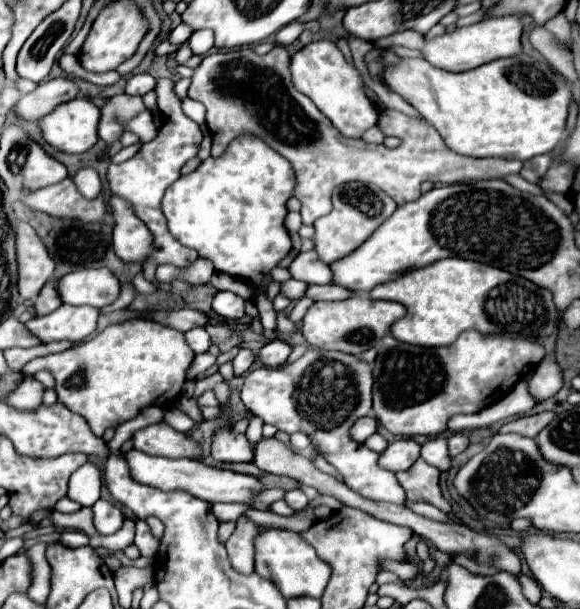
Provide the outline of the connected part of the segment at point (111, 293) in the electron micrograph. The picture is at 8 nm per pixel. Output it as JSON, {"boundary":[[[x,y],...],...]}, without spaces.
{"boundary":[[[77,270],[59,280],[59,296],[65,304],[103,308],[113,304],[121,292],[119,278],[111,270]]]}

